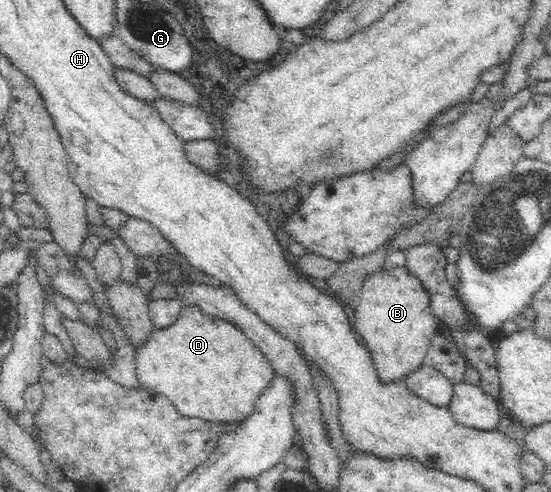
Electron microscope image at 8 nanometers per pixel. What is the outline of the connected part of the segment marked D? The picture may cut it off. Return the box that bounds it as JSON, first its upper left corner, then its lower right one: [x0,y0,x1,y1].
[135,303,276,425]

